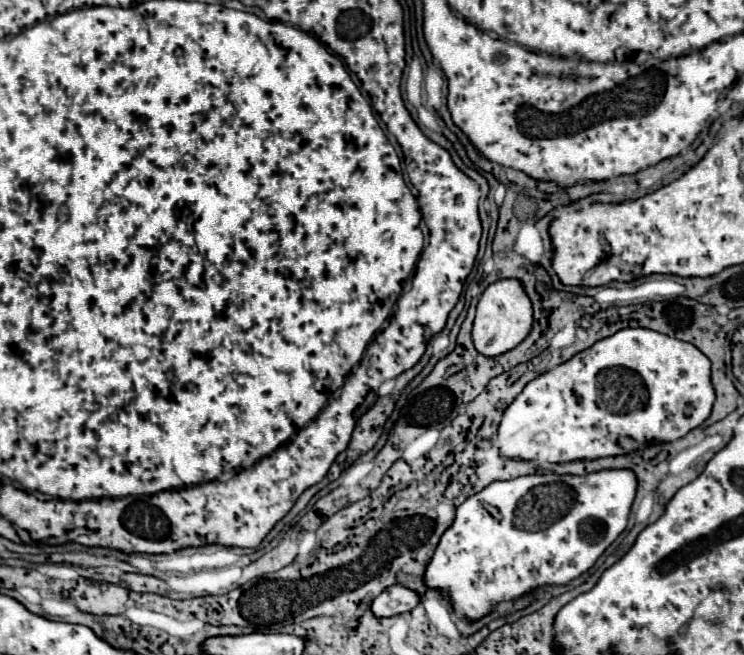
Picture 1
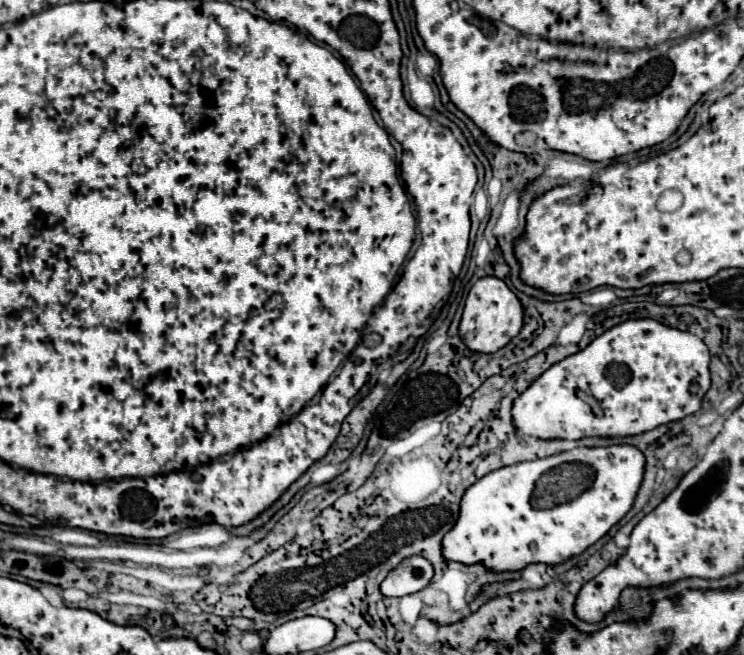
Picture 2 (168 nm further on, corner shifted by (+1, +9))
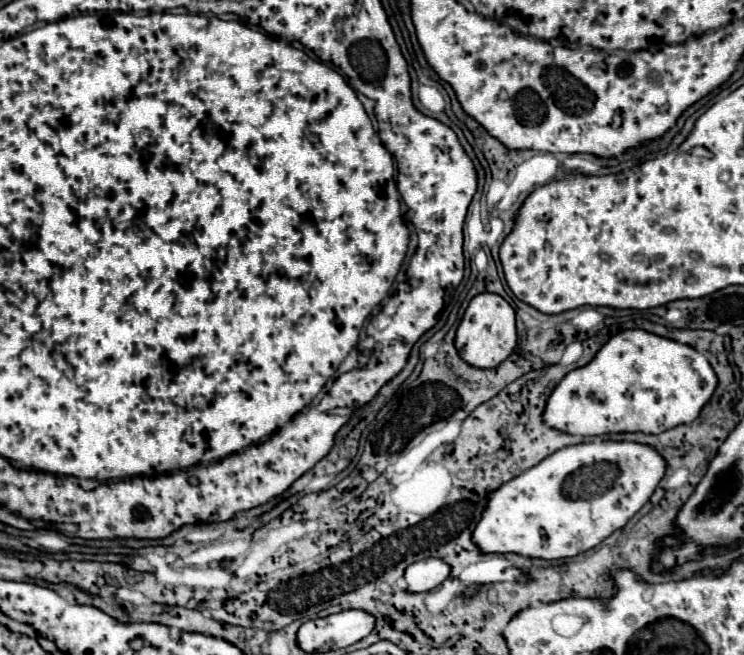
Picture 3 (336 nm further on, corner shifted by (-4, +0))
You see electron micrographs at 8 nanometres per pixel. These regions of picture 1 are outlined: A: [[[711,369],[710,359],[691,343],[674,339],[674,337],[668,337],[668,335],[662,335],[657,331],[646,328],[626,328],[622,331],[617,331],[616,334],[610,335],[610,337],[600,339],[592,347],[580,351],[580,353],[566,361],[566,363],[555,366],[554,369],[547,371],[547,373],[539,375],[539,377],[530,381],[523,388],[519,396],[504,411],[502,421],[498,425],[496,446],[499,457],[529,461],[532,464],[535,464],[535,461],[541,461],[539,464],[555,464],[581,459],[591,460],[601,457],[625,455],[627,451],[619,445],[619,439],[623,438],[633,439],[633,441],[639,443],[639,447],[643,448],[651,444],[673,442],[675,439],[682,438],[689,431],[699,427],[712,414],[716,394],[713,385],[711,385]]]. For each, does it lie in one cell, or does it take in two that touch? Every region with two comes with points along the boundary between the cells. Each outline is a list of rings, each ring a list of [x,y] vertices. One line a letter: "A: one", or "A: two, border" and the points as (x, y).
A: one

